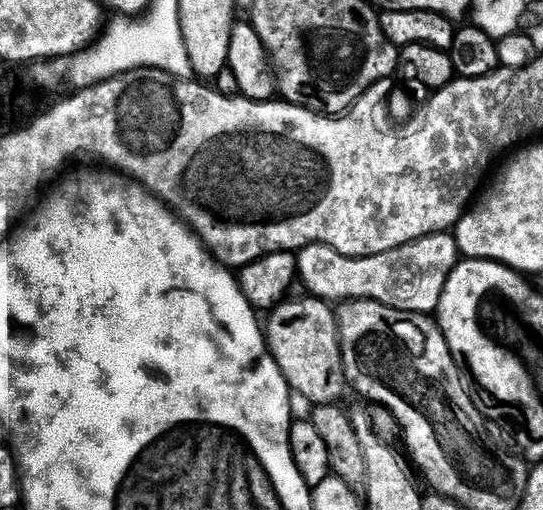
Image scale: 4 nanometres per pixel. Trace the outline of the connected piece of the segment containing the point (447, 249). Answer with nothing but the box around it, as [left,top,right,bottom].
[297,234,460,313]

